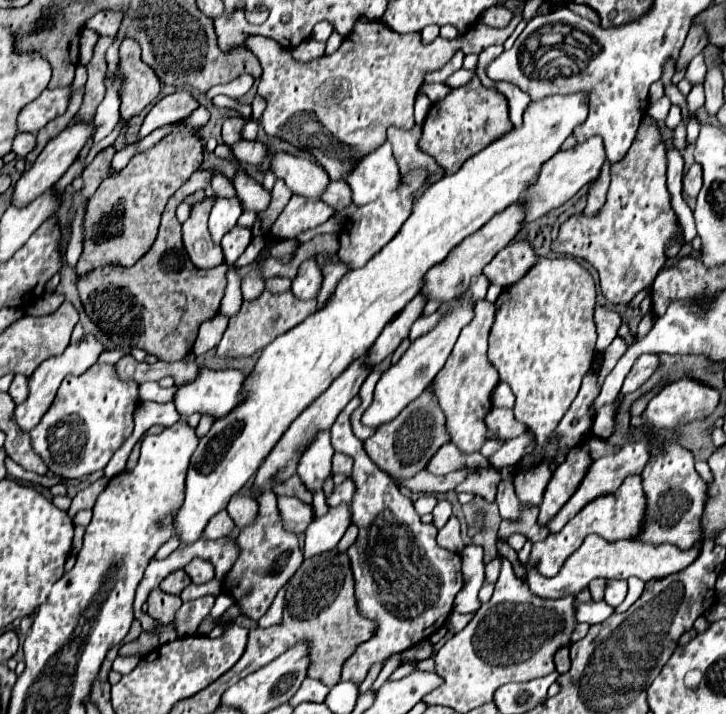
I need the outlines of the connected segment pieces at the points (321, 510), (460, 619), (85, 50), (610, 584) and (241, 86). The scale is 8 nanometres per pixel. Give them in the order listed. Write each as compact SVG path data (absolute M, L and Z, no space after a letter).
M322 490L312 491L313 501L312 505L315 509L316 517L321 517L325 515L325 512L328 511L329 507L325 503L325 495Z
M453 611L451 617L449 617L449 621L447 621L447 627L453 629L453 631L461 631L461 629L471 621L471 617L473 617L473 615L461 615L461 613Z
M83 29L81 41L79 41L79 57L81 57L81 59L91 59L93 47L95 47L95 41L97 41L97 39L99 39L99 37L97 37L95 31Z
M607 581L605 585L605 603L611 607L617 607L623 603L627 595L627 581Z
M239 75L231 83L219 85L219 87L213 87L211 91L207 91L207 97L213 99L215 95L227 95L227 97L239 99L239 97L243 97L251 89L251 85L253 85L253 77L251 75Z

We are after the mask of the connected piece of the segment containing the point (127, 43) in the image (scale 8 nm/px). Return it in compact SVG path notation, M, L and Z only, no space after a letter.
M125 39L119 49L121 55L121 73L125 75L125 87L121 97L121 117L129 119L133 115L139 115L149 103L153 103L159 97L161 83L141 61L141 47L135 39Z

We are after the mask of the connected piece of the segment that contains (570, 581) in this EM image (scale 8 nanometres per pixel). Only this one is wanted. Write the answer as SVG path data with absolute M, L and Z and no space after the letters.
M589 535L585 537L583 545L565 561L561 567L559 575L547 579L539 575L536 570L529 569L527 583L529 589L539 595L539 597L549 597L549 599L559 599L563 595L577 595L581 589L585 589L593 579L629 579L637 577L645 583L651 579L665 579L667 575L675 575L683 571L683 567L689 567L693 559L697 559L701 551L701 545L693 545L689 549L679 549L669 543L653 545L645 543L641 539L619 539L619 541L607 541L599 535Z

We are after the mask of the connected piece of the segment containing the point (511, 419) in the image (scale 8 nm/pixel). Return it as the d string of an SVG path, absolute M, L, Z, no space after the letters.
M492 407L485 418L488 429L504 440L510 440L526 432L527 427L518 421L512 409Z

